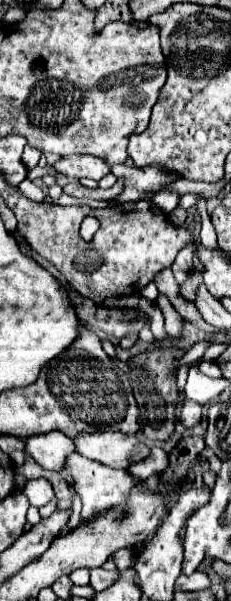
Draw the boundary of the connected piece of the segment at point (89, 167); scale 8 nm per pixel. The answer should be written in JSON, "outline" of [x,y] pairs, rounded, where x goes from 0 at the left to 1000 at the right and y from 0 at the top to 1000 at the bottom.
{"outline":[[[290,258],[238,268],[229,278],[247,288],[325,295],[325,298],[385,295],[429,301],[437,295],[481,288],[481,278],[437,261],[411,261],[411,258]]]}

